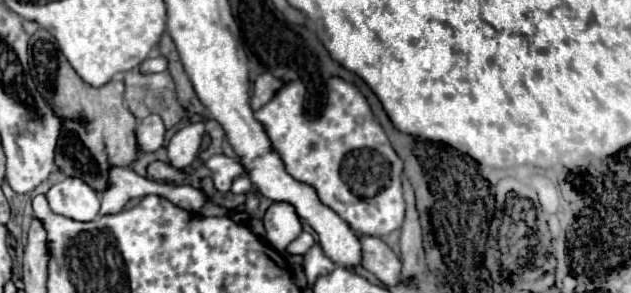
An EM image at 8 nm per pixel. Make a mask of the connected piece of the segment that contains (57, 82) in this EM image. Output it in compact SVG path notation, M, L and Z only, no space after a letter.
M37 30L31 40L29 40L29 68L31 68L31 76L33 82L39 90L39 94L45 98L45 102L53 108L55 116L61 118L61 136L55 148L55 164L57 168L65 174L65 176L73 176L73 178L81 178L85 184L89 184L93 190L97 190L99 194L103 194L109 188L109 170L113 166L131 166L141 150L137 146L137 138L135 138L135 118L133 114L129 114L129 108L125 106L123 100L123 80L115 78L109 80L105 86L93 88L89 84L85 84L77 72L71 68L71 64L67 62L67 58L61 54L57 40L47 32L47 30Z

